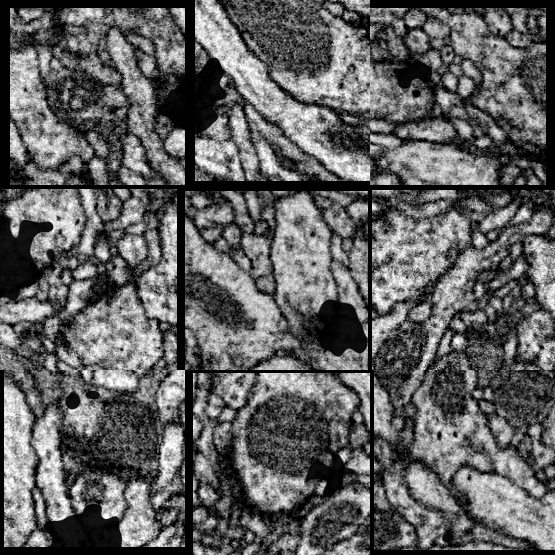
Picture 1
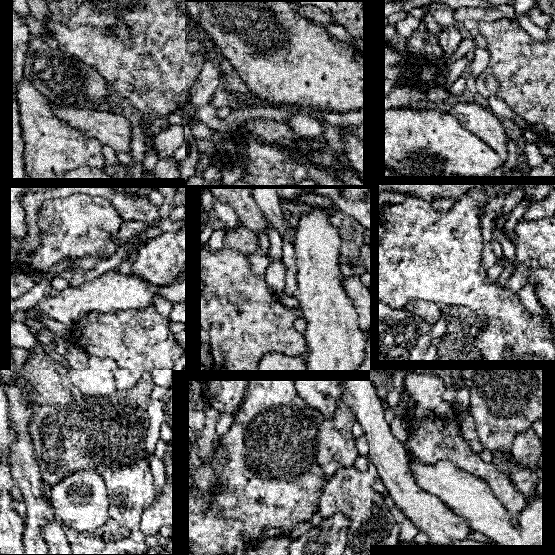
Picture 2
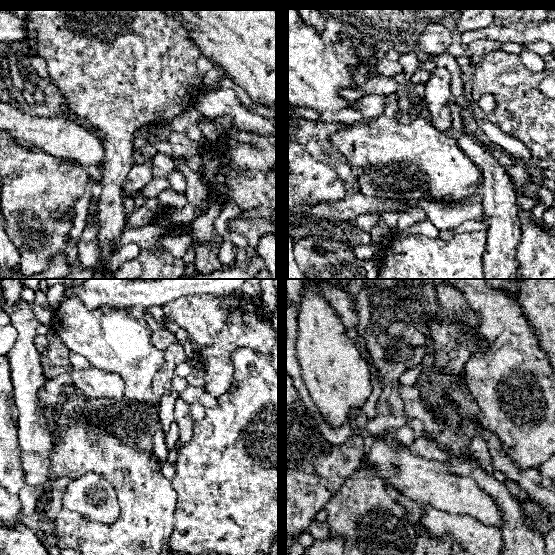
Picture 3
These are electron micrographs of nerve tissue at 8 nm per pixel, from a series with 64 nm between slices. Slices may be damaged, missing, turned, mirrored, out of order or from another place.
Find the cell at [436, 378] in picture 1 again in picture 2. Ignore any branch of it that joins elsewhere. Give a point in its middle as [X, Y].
[436, 436]

